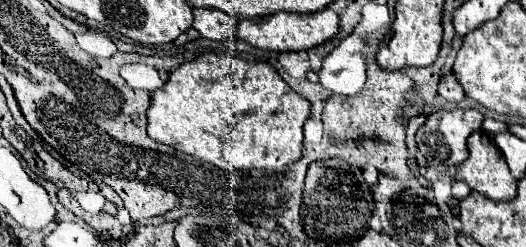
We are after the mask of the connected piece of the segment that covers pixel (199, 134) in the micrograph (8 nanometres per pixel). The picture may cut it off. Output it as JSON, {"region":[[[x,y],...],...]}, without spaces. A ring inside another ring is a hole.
{"region":[[[206,54],[178,66],[168,82],[152,94],[152,104],[146,112],[148,136],[152,140],[228,172],[247,172],[252,168],[282,172],[282,164],[298,162],[302,158],[302,126],[308,116],[310,102],[290,90],[276,70],[268,64],[250,64],[228,54]]]}

